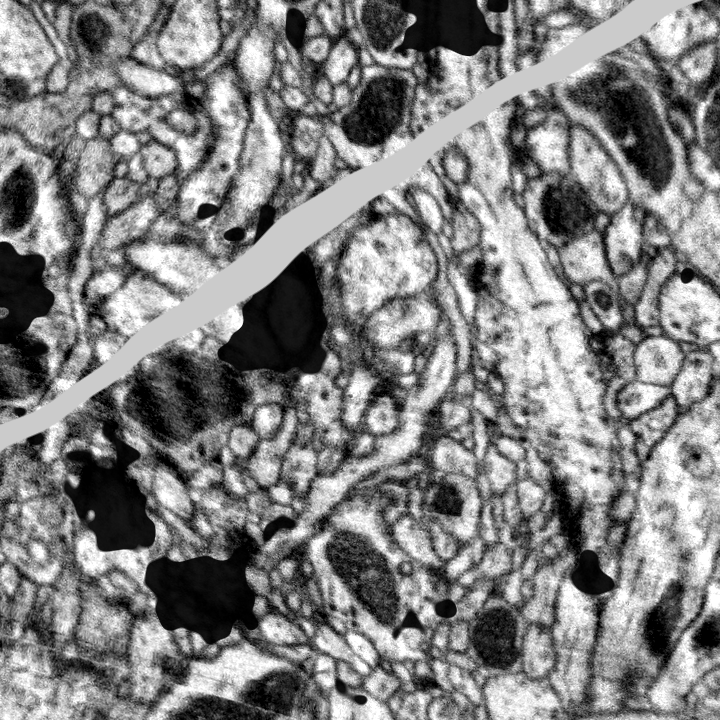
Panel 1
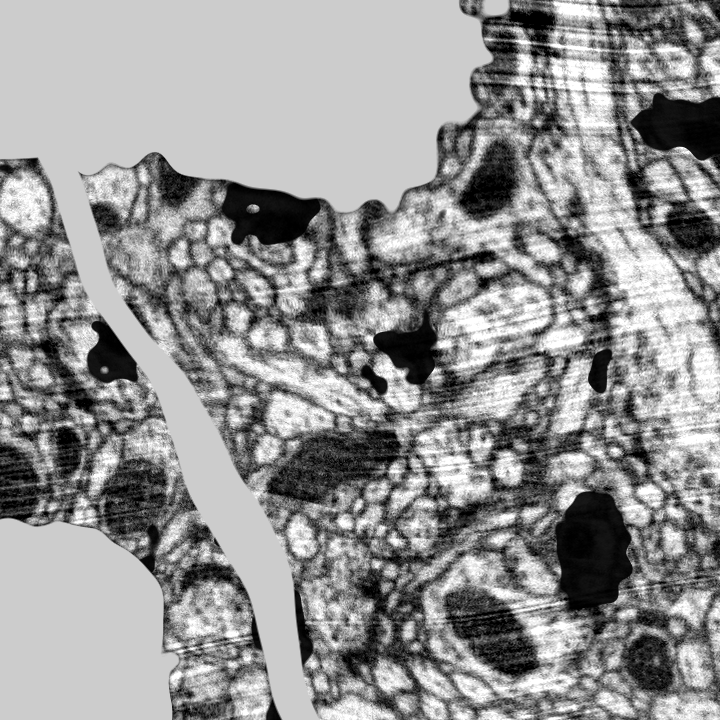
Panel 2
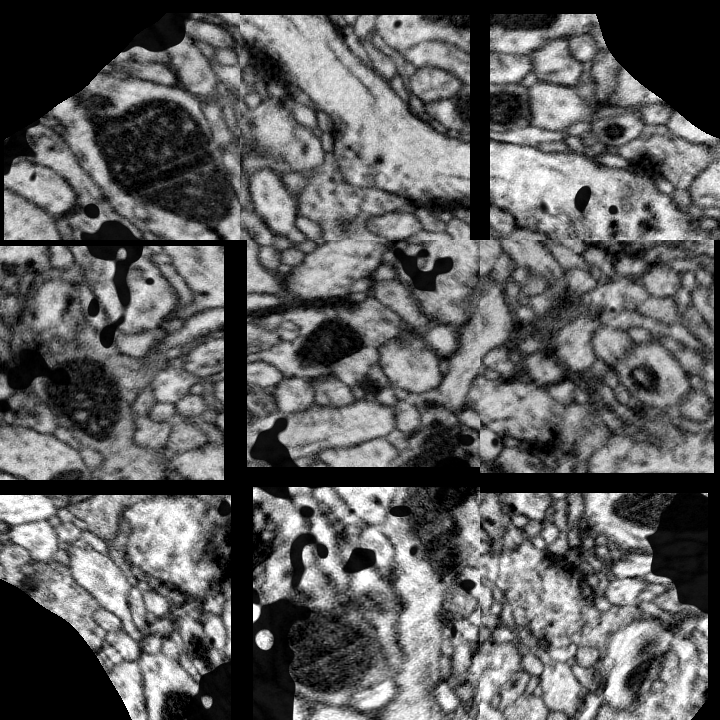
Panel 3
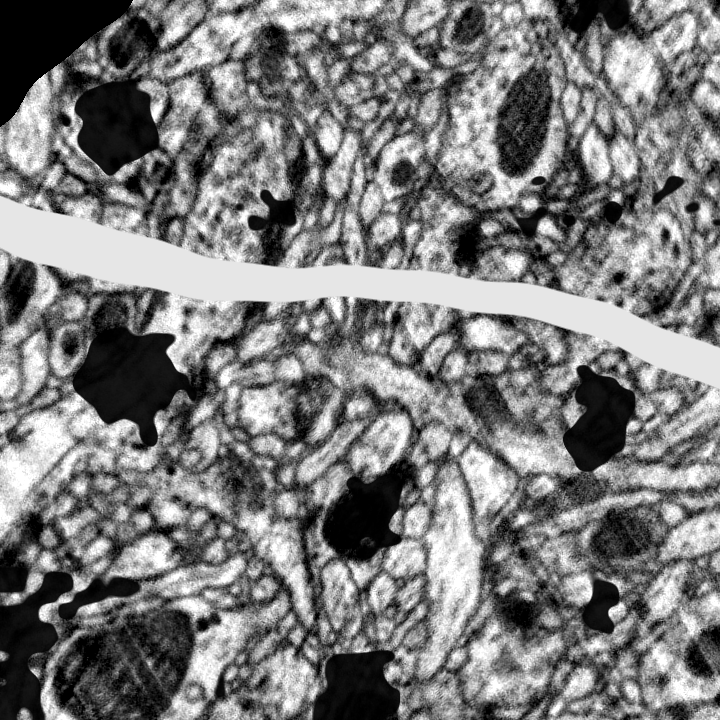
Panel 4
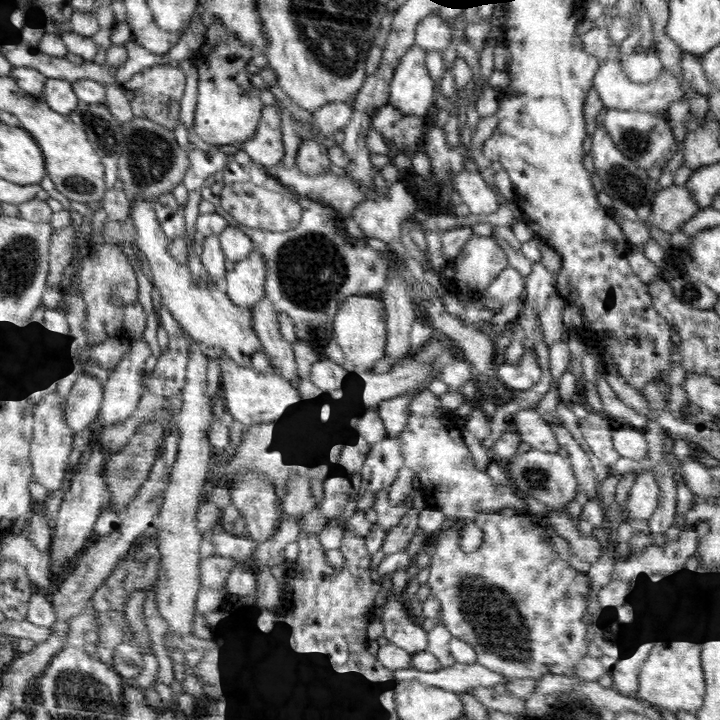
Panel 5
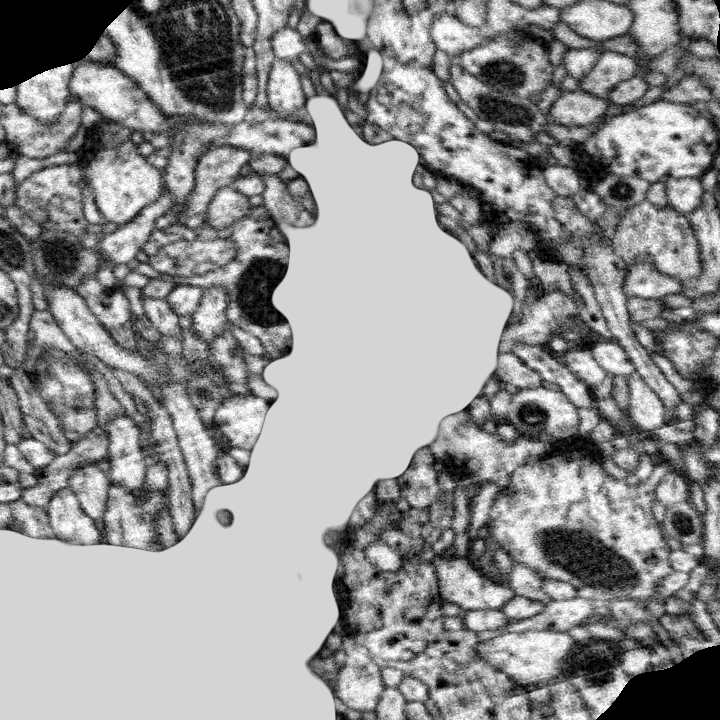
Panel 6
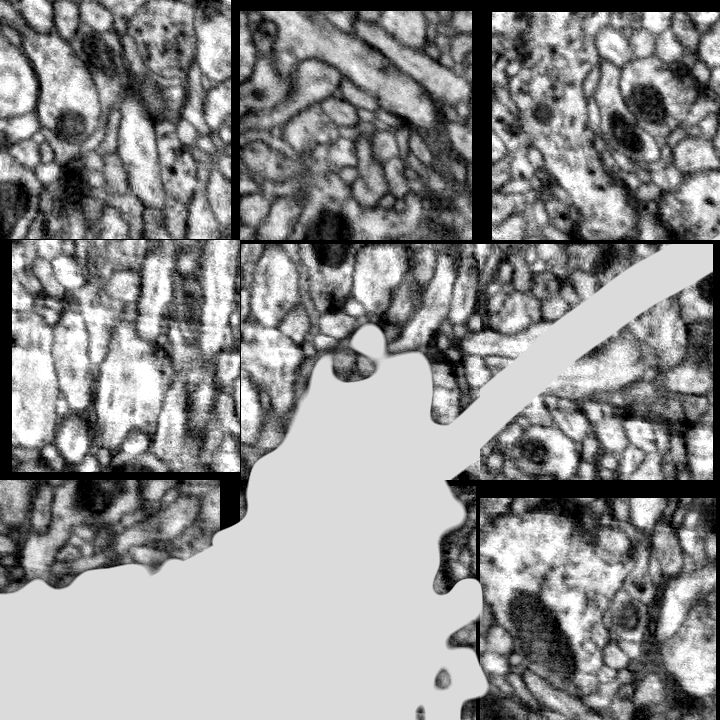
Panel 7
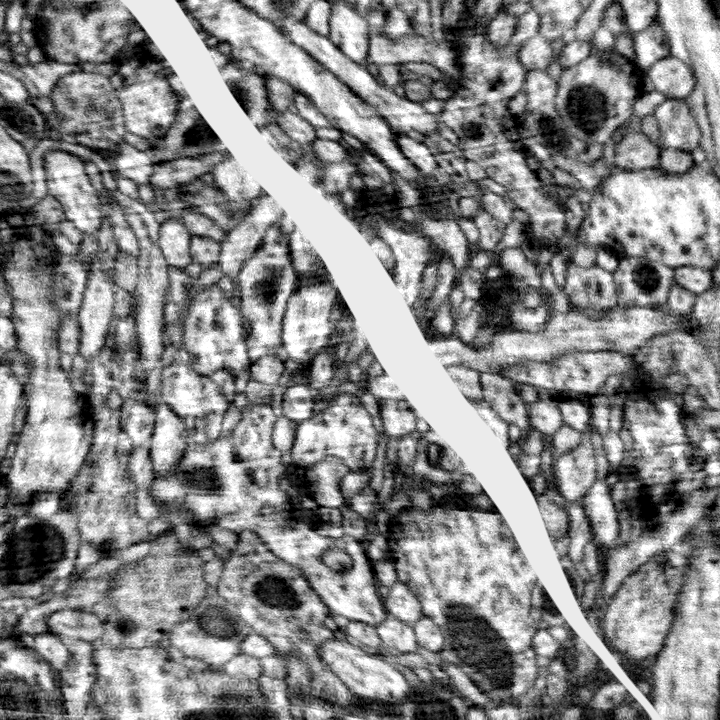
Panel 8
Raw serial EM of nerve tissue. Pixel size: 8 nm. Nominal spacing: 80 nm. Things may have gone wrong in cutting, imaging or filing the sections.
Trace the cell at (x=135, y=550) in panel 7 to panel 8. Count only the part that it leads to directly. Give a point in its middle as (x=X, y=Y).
(x=63, y=622)

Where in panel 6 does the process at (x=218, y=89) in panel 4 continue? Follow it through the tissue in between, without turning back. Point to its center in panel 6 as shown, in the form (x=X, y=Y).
(x=641, y=280)

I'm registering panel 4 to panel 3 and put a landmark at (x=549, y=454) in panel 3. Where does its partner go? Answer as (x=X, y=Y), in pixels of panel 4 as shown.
(x=472, y=244)

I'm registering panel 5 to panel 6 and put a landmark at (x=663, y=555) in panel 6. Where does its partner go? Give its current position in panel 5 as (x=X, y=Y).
(x=574, y=653)

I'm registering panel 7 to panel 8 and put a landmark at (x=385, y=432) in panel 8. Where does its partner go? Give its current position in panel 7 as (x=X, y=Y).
(x=464, y=389)

